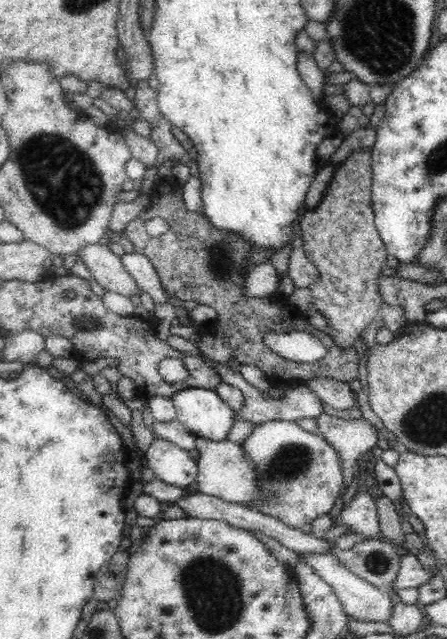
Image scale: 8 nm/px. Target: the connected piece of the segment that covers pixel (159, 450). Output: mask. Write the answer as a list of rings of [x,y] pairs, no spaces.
[[[153,438],[145,455],[147,467],[158,480],[177,488],[192,485],[197,478],[196,462],[188,451],[160,438]]]

